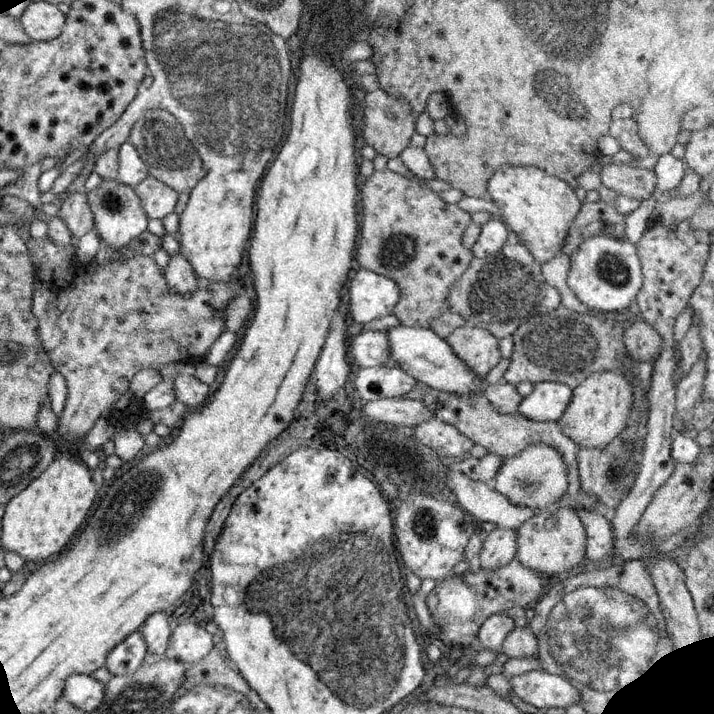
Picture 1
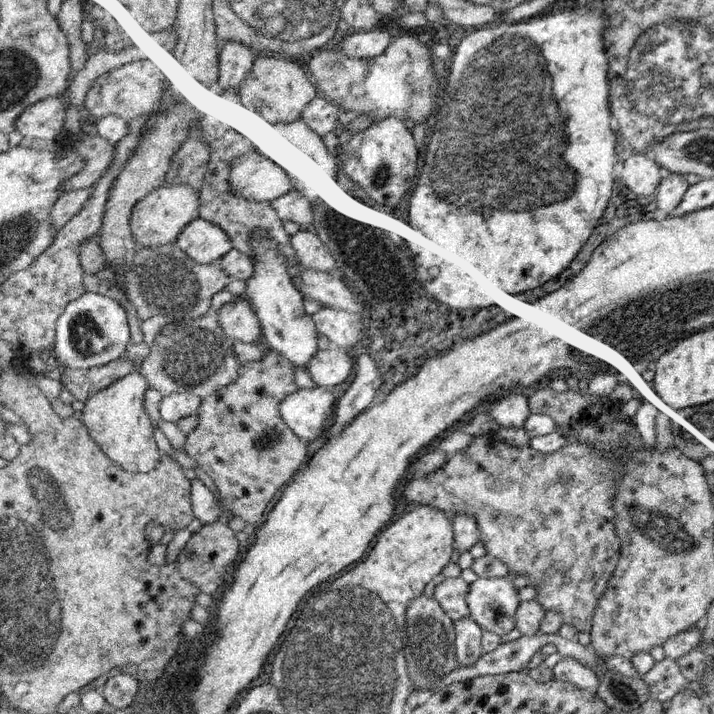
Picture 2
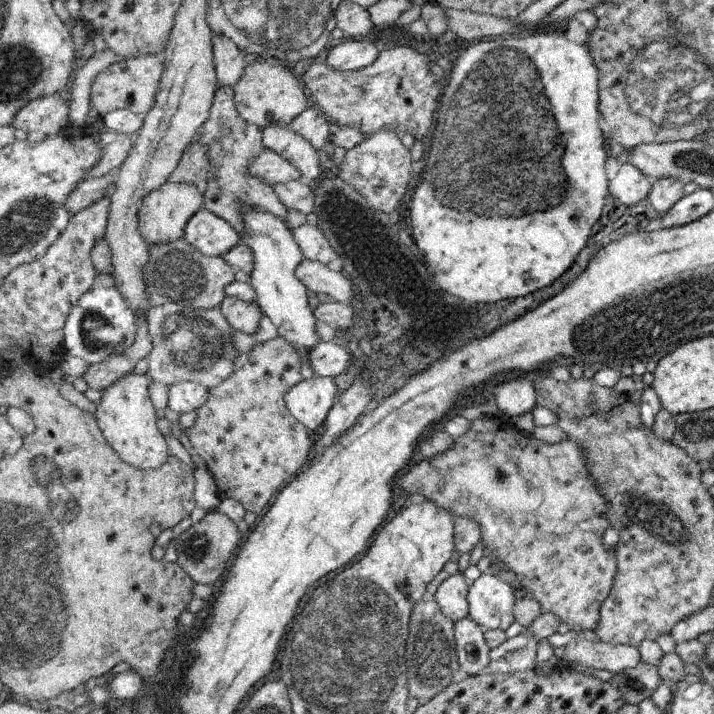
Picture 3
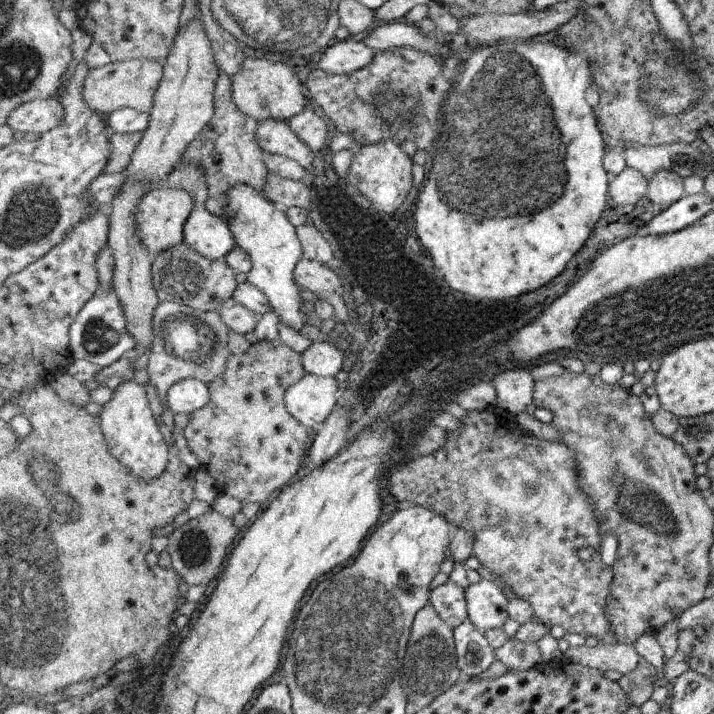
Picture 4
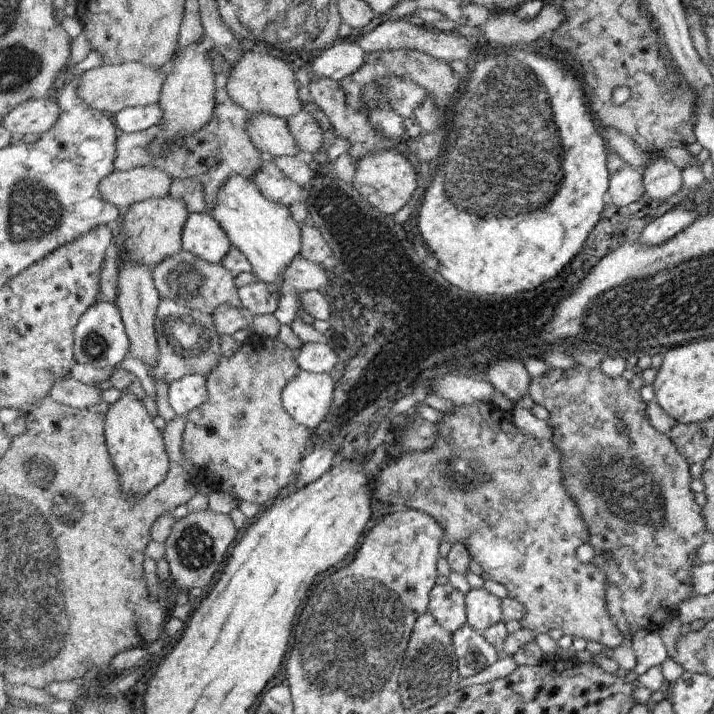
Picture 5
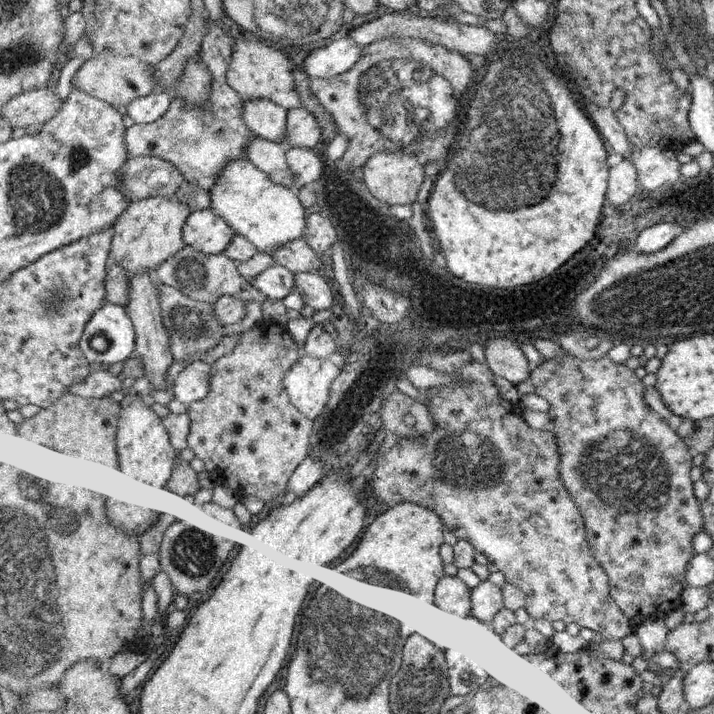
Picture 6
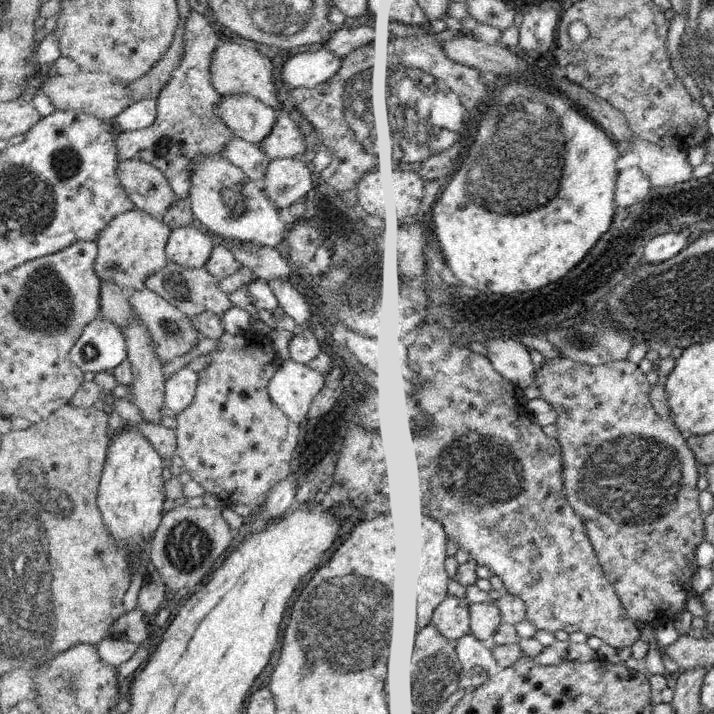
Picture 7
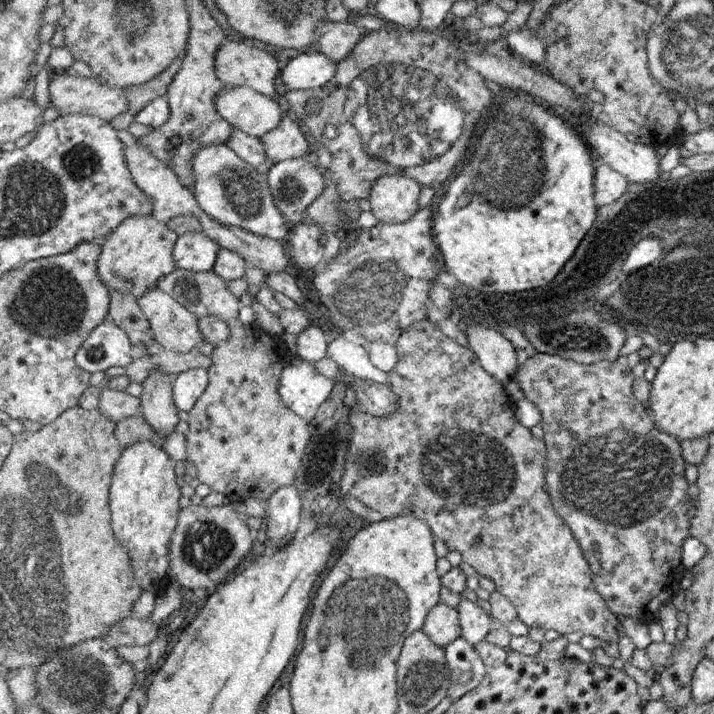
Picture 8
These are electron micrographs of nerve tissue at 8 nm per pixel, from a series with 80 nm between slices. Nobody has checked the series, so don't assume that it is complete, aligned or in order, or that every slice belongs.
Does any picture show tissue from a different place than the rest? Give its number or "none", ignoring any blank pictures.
none

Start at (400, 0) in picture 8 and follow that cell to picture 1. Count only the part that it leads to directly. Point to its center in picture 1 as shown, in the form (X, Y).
(540, 688)

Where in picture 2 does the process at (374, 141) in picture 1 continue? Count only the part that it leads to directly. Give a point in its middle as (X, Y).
(206, 559)

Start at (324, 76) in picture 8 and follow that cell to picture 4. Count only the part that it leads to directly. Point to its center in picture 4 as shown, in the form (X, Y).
(346, 57)

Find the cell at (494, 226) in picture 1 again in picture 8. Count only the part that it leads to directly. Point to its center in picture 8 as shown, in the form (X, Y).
(191, 385)

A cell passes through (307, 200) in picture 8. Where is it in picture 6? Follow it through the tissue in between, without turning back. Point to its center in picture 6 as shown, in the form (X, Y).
(308, 168)

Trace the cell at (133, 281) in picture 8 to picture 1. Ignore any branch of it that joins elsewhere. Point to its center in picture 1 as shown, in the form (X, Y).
(597, 411)

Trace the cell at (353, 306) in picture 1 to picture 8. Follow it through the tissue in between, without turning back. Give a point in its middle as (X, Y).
(306, 391)

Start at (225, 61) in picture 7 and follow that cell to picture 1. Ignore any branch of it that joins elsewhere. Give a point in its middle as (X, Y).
(551, 540)

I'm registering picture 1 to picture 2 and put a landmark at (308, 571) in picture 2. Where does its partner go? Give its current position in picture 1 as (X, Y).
(298, 154)

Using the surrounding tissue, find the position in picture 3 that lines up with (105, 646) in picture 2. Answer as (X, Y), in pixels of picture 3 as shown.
(110, 639)

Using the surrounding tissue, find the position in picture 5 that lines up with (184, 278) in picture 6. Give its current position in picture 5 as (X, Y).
(179, 288)

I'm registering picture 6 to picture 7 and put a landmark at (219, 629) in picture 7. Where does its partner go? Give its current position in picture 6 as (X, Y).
(236, 632)

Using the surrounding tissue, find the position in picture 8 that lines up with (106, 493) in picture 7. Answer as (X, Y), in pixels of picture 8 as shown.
(116, 493)

